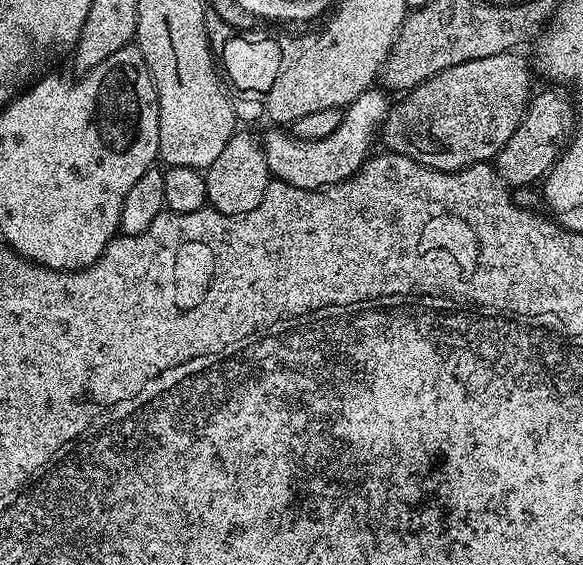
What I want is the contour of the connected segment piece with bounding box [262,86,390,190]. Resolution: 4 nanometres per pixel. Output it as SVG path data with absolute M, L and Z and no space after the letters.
M383 87L367 88L354 102L343 109L344 117L338 130L326 138L300 140L288 130L263 133L262 147L266 154L268 171L275 179L306 190L329 188L349 180L373 155L372 143L377 143L380 127L390 111L389 93Z

